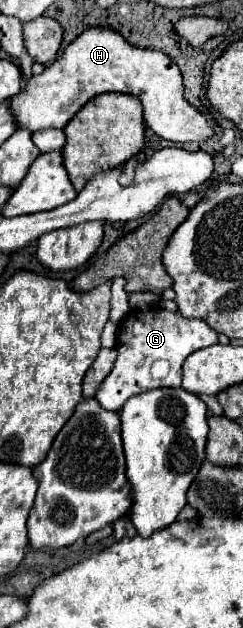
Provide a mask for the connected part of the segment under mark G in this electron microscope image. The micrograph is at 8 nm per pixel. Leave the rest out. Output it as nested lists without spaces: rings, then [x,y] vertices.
[[[147,309],[131,311],[119,329],[117,361],[109,377],[101,383],[95,399],[103,409],[119,411],[133,395],[157,387],[181,387],[181,365],[197,349],[217,343],[217,333],[203,319],[187,319],[179,311]]]

